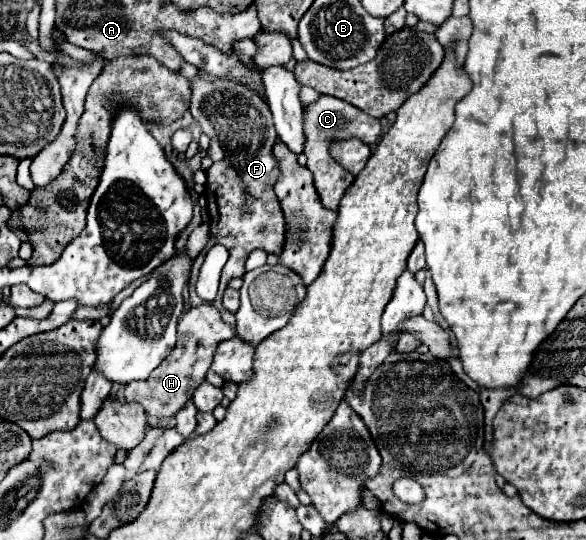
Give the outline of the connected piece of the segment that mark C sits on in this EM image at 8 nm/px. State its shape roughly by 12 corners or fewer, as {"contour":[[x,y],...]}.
{"contour":[[335,96],[303,106],[303,152],[325,208],[355,176],[329,154],[333,140],[379,140],[379,120]]}

